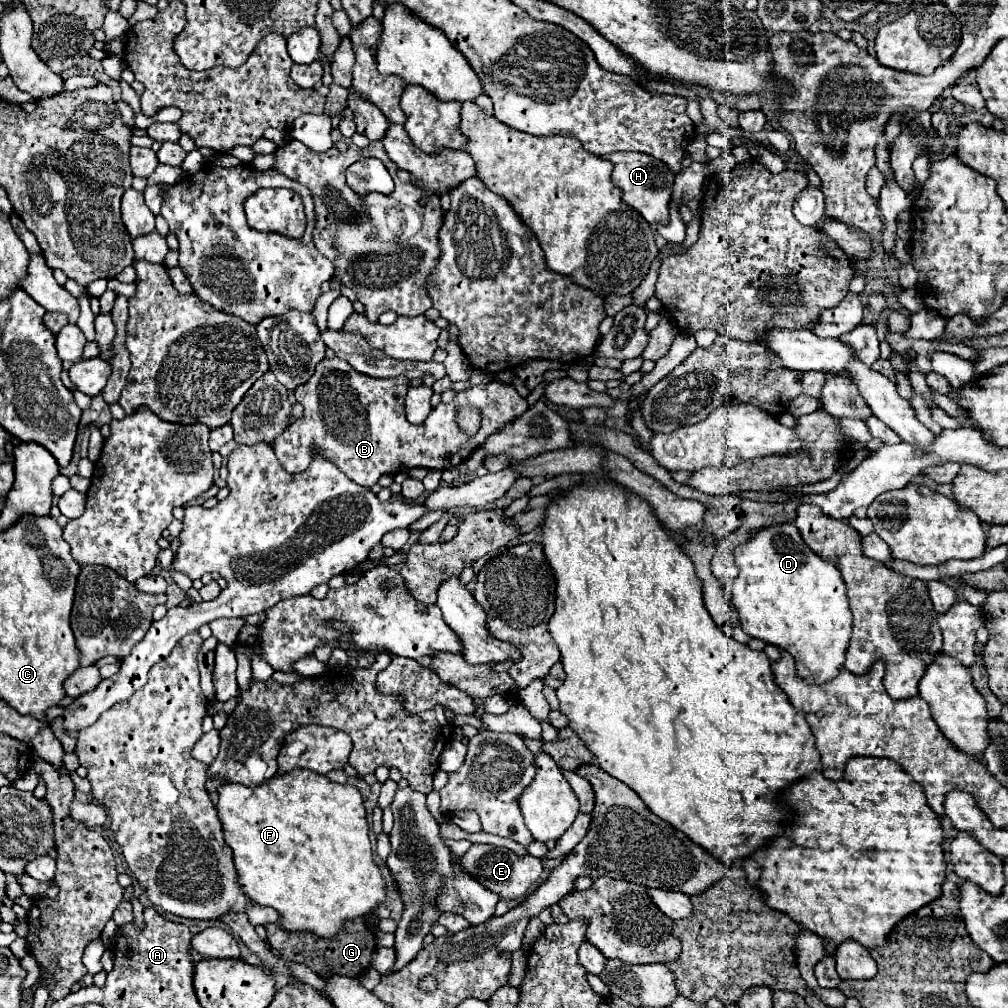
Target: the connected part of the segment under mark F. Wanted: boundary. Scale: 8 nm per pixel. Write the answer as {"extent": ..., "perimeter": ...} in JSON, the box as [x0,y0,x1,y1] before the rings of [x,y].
{"extent":[216,770,386,938],"perimeter":[[[296,770],[278,774],[256,788],[224,784],[218,788],[218,796],[216,810],[222,820],[224,840],[234,852],[238,882],[254,904],[272,906],[280,914],[280,928],[310,930],[322,938],[334,938],[348,920],[368,916],[384,904],[386,880],[374,862],[366,808],[356,786],[336,784],[316,772]]]}

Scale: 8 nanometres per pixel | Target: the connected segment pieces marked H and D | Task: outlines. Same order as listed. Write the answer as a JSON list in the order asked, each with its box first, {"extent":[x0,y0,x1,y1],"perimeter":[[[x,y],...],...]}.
[{"extent":[604,152,674,224],"perimeter":[[[614,152],[604,156],[614,162],[612,182],[622,190],[622,200],[640,212],[648,222],[668,224],[670,222],[670,194],[674,186],[674,172],[660,160],[642,152]]]},{"extent":[734,520,852,684],"perimeter":[[[792,520],[752,532],[748,542],[734,550],[734,558],[740,570],[738,578],[734,580],[734,606],[740,614],[742,630],[754,638],[788,650],[796,658],[796,668],[802,678],[812,680],[814,684],[834,678],[844,666],[844,652],[848,648],[852,626],[846,584],[838,566],[832,564],[832,560],[812,552],[804,544]]]}]

